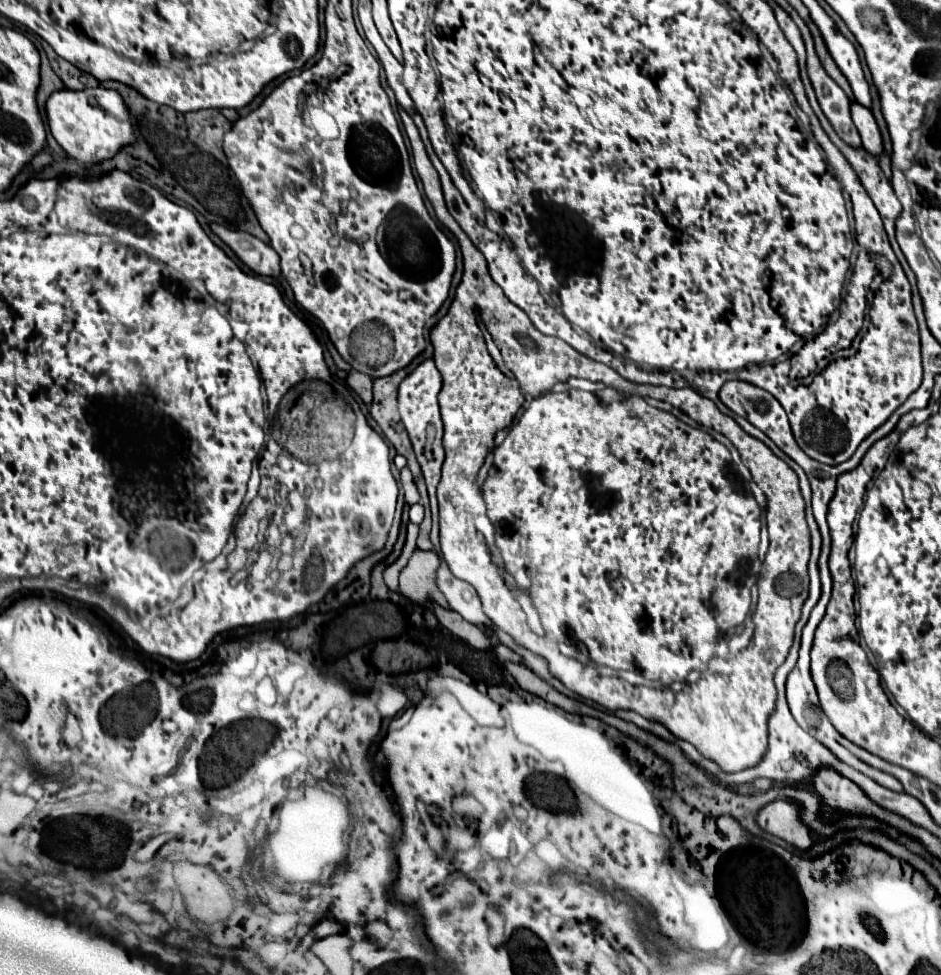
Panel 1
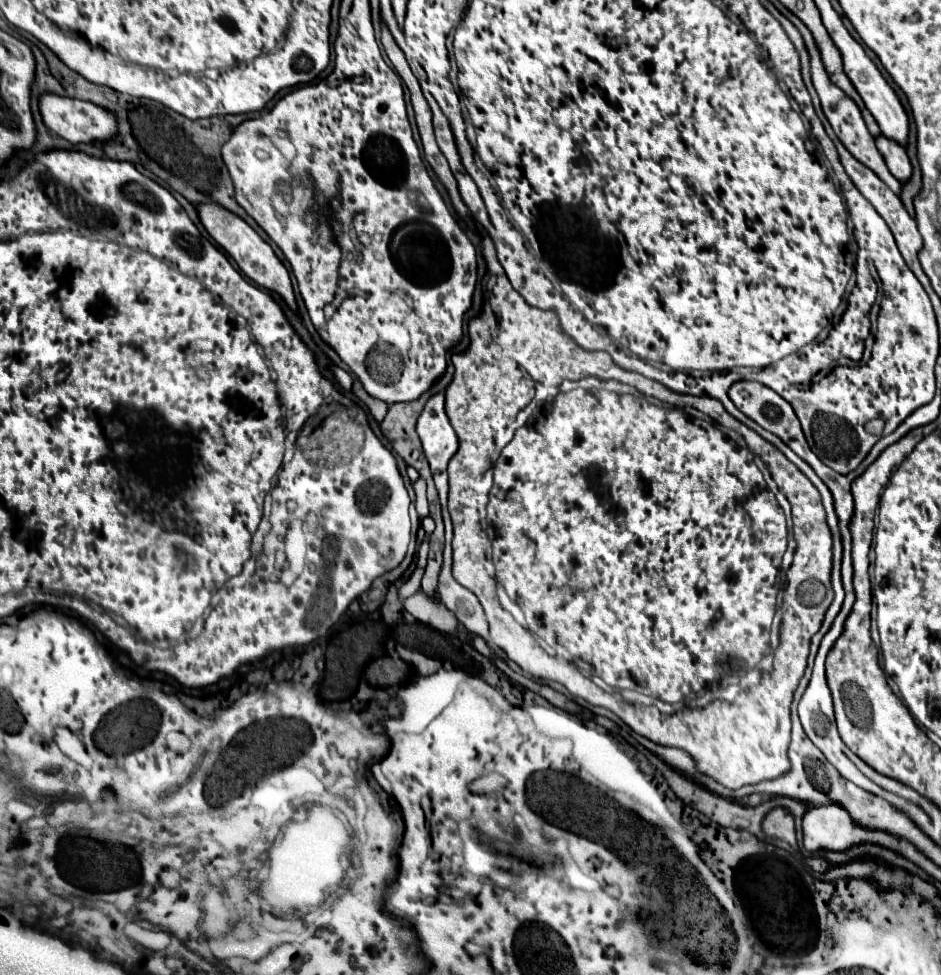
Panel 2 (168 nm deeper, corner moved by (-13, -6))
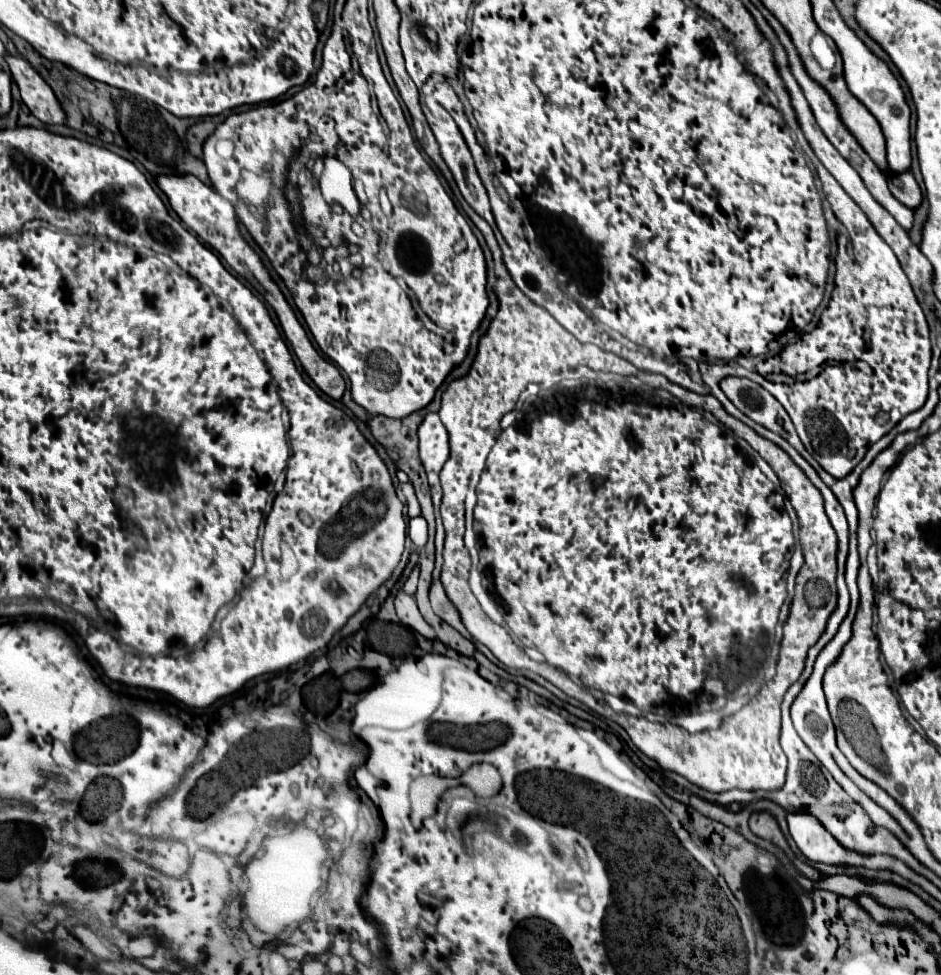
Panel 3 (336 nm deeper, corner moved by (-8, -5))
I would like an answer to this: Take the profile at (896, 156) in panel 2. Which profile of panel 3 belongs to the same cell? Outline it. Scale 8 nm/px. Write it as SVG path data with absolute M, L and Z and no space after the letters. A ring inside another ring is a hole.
M907 170L907 174L891 174L887 176L889 180L889 188L891 188L891 194L903 202L905 206L909 206L911 210L915 210L919 204L921 204L921 190L913 178L913 174Z

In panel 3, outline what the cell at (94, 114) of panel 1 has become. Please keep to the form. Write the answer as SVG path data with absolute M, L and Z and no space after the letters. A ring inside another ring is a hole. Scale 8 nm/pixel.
M7 56L13 80L19 84L21 98L35 118L43 124L67 124L67 114L51 86L19 56Z

